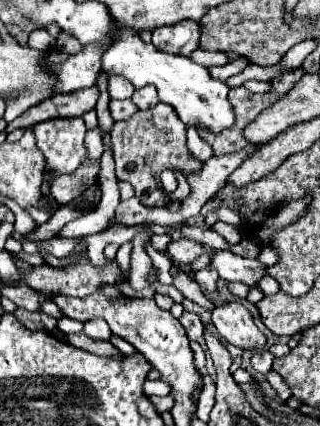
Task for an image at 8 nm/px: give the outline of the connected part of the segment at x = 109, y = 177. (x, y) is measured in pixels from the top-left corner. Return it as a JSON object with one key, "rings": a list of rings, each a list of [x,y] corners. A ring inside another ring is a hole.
{"rings":[[[107,132],[102,139],[103,154],[101,156],[101,203],[85,213],[77,221],[67,223],[59,237],[81,237],[89,233],[101,233],[111,223],[115,223],[115,209],[119,205],[119,189],[117,189],[117,177],[115,177],[115,163],[112,157],[112,142],[110,132]]]}

